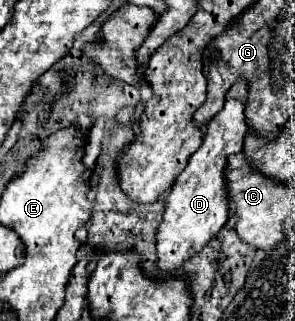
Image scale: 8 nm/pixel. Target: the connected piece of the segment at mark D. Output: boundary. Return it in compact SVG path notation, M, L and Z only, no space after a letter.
M237 81L227 93L225 107L207 123L203 145L189 157L187 167L175 179L165 203L163 223L157 229L159 269L171 271L183 265L183 261L193 257L193 253L199 253L199 249L203 249L227 223L229 193L227 193L225 167L227 167L227 157L243 149L243 141L249 131L247 119L243 113L245 103L247 103L247 83Z

